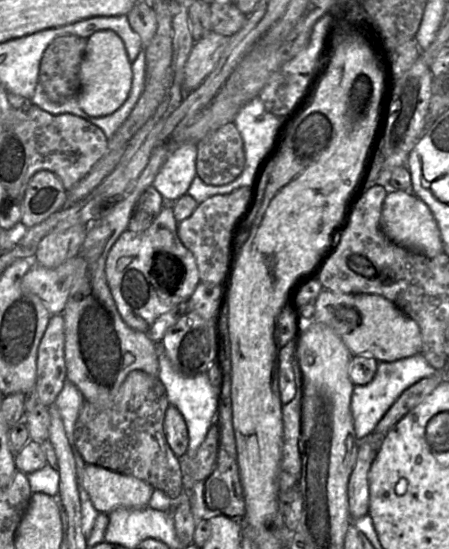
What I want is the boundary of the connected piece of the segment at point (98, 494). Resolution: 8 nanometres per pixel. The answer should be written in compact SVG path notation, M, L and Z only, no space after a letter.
M93 464L85 465L83 484L96 510L106 514L120 507L145 507L155 490L132 475Z

